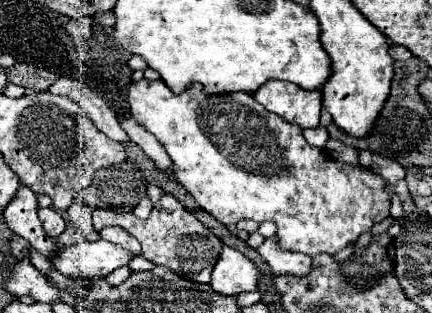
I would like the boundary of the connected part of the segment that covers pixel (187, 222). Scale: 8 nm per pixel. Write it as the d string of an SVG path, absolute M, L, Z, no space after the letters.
M165 194L155 204L155 208L151 210L151 216L147 220L139 220L133 214L119 214L117 220L115 220L115 210L97 208L93 212L93 228L95 228L95 232L99 232L105 226L119 226L119 228L127 230L133 238L139 240L141 254L147 260L151 260L153 264L171 268L175 274L183 276L185 280L199 282L199 284L209 284L213 264L217 262L219 250L221 250L221 240L209 228L205 228L195 218L193 212L187 212L179 204L179 200L173 198L171 194Z

